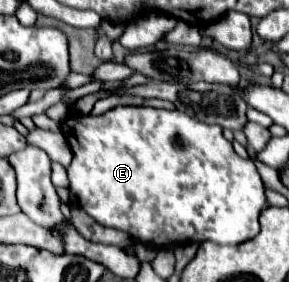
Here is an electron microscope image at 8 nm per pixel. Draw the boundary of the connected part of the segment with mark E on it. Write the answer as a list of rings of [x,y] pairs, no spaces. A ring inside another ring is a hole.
[[[114,107],[98,117],[68,117],[62,121],[62,133],[74,153],[68,167],[70,191],[100,225],[126,231],[134,241],[150,243],[158,249],[192,241],[238,245],[258,235],[258,215],[266,205],[264,183],[254,163],[236,155],[232,143],[224,139],[222,127],[190,119],[182,111]]]

